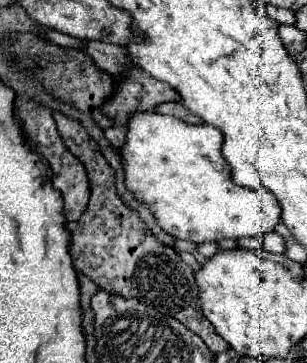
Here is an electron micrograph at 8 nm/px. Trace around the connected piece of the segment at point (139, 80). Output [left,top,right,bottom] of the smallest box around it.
[103,69,181,149]

